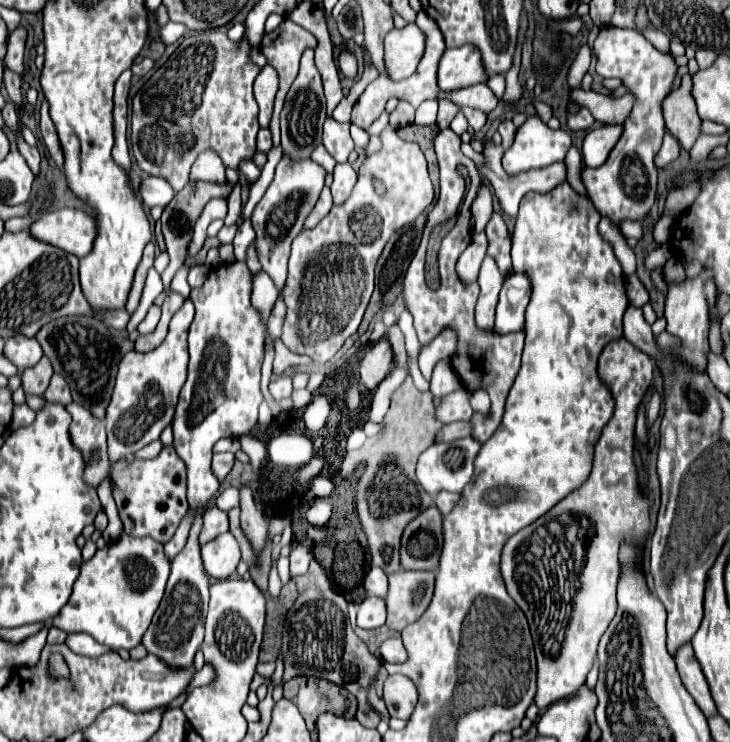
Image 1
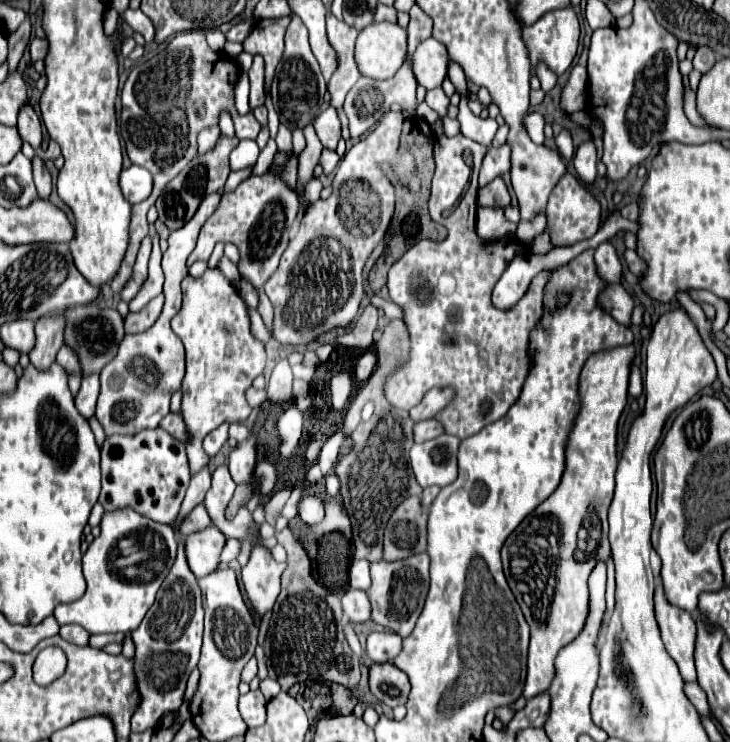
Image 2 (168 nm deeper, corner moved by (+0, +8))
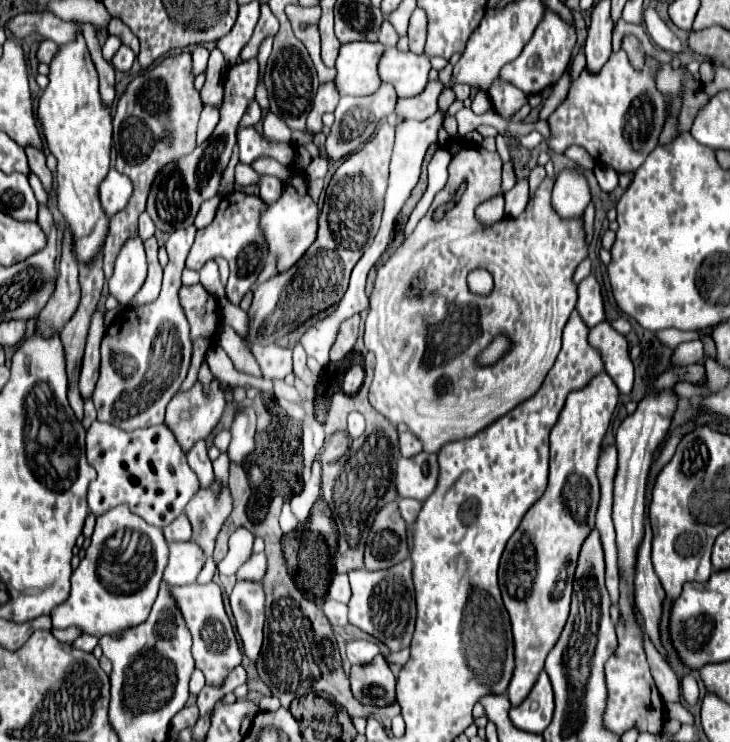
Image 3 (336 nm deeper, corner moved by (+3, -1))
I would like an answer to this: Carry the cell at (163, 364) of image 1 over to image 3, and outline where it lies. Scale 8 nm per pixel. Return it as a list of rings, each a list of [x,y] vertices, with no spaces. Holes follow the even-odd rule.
[[[188,226],[184,230],[176,230],[174,234],[170,234],[166,242],[170,260],[164,266],[160,296],[144,306],[136,308],[126,306],[116,316],[116,320],[106,328],[106,334],[102,338],[100,378],[96,382],[92,396],[98,420],[114,424],[122,430],[136,430],[164,422],[164,410],[172,400],[172,396],[180,390],[192,358],[190,326],[180,306],[178,290],[182,286],[180,276],[184,270],[186,256],[194,244],[194,234],[196,226]],[[164,324],[166,324],[166,336],[162,334]],[[158,336],[162,338],[162,358],[158,358],[160,352],[154,350],[154,342]]]

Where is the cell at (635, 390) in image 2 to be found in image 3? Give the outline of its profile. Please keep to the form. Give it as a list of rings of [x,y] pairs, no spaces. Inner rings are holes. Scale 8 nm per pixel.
[[[602,322],[594,328],[590,328],[588,342],[592,348],[596,348],[602,356],[604,370],[612,376],[618,390],[622,394],[630,394],[634,384],[634,368],[628,358],[628,342],[622,334],[612,330],[608,322]]]

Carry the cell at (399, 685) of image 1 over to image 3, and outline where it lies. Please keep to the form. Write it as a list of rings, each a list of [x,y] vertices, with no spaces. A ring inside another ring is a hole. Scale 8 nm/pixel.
[[[382,654],[370,664],[356,664],[350,670],[350,688],[356,700],[372,706],[388,706],[396,700],[396,678]]]

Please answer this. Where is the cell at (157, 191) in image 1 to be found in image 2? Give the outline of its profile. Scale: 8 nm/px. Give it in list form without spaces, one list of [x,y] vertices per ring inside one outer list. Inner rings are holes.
[[[131,165],[121,173],[121,191],[131,203],[145,201],[153,191],[153,175],[147,169]]]

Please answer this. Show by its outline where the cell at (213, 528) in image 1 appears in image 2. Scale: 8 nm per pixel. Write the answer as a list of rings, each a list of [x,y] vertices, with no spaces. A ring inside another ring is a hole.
[[[201,503],[201,505],[197,505],[197,507],[189,513],[189,517],[185,517],[185,523],[181,523],[179,531],[181,531],[183,535],[191,535],[191,533],[195,533],[195,531],[203,531],[203,529],[209,527],[209,525],[211,525],[211,517],[209,517],[205,505]]]

